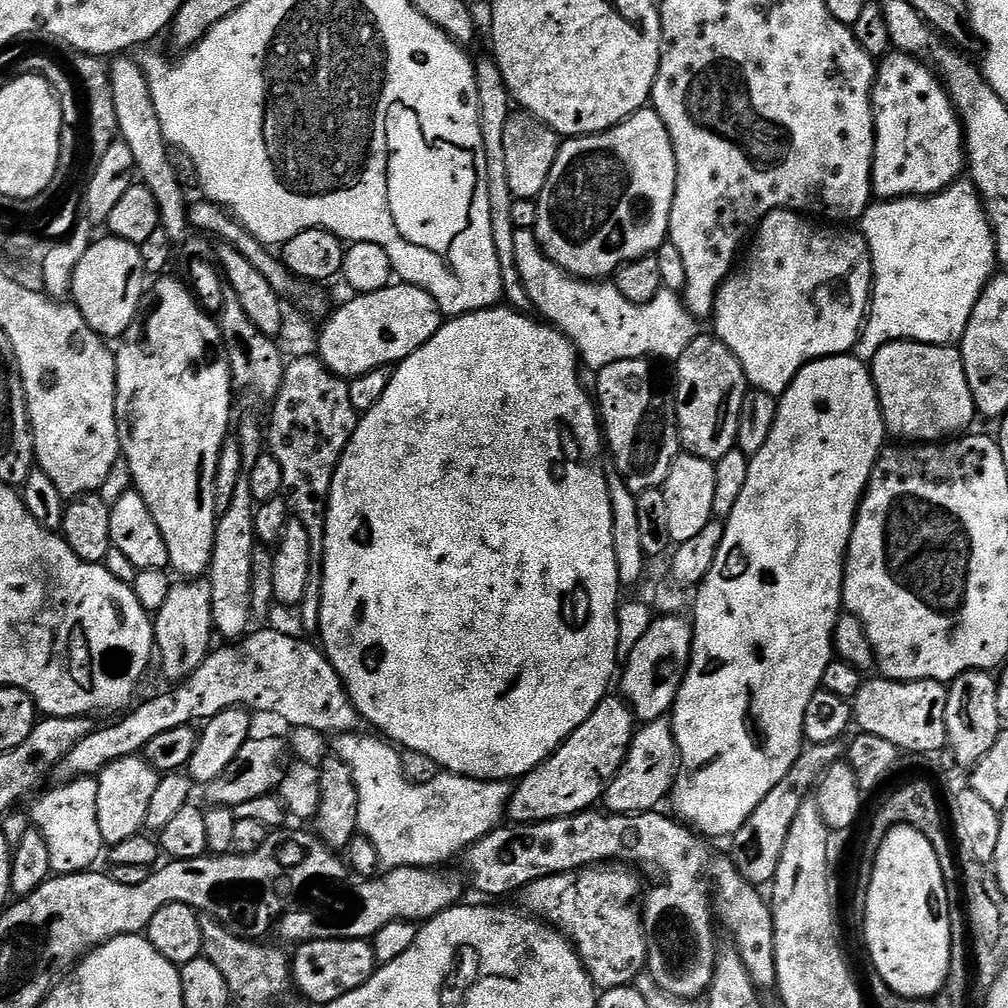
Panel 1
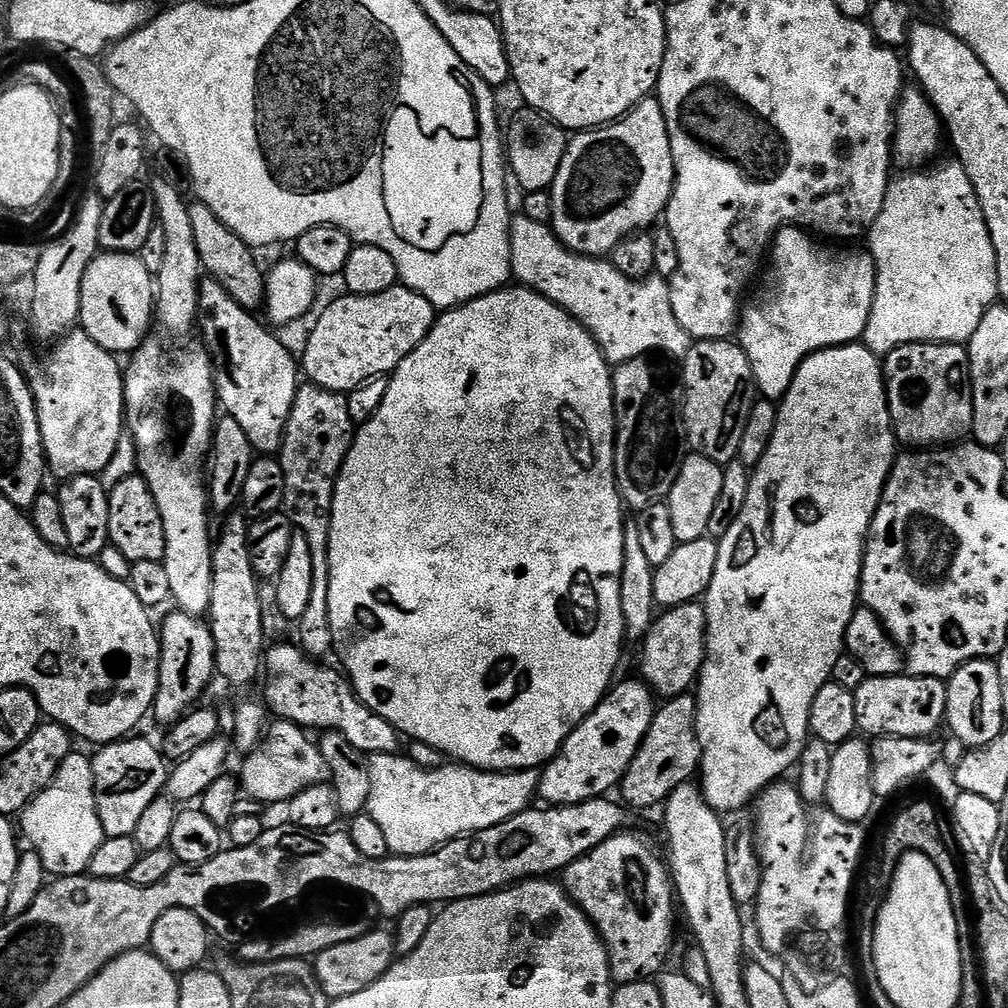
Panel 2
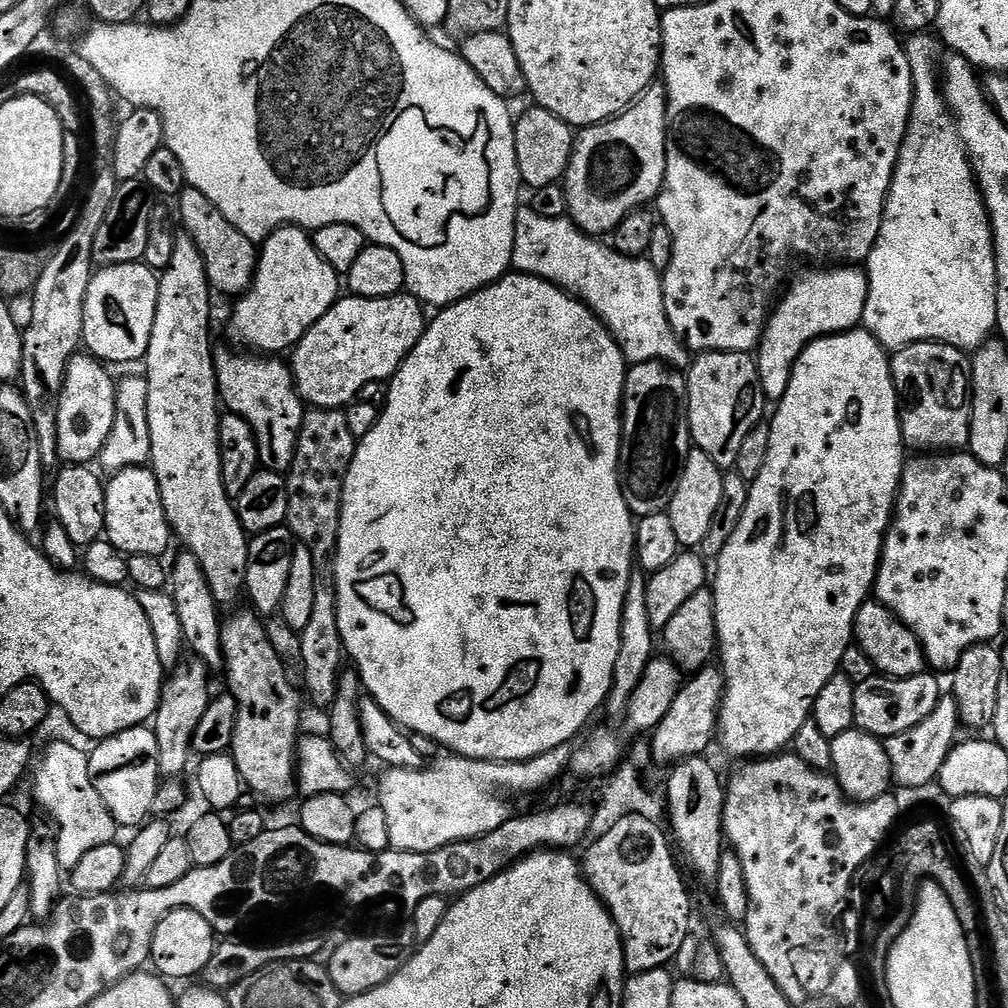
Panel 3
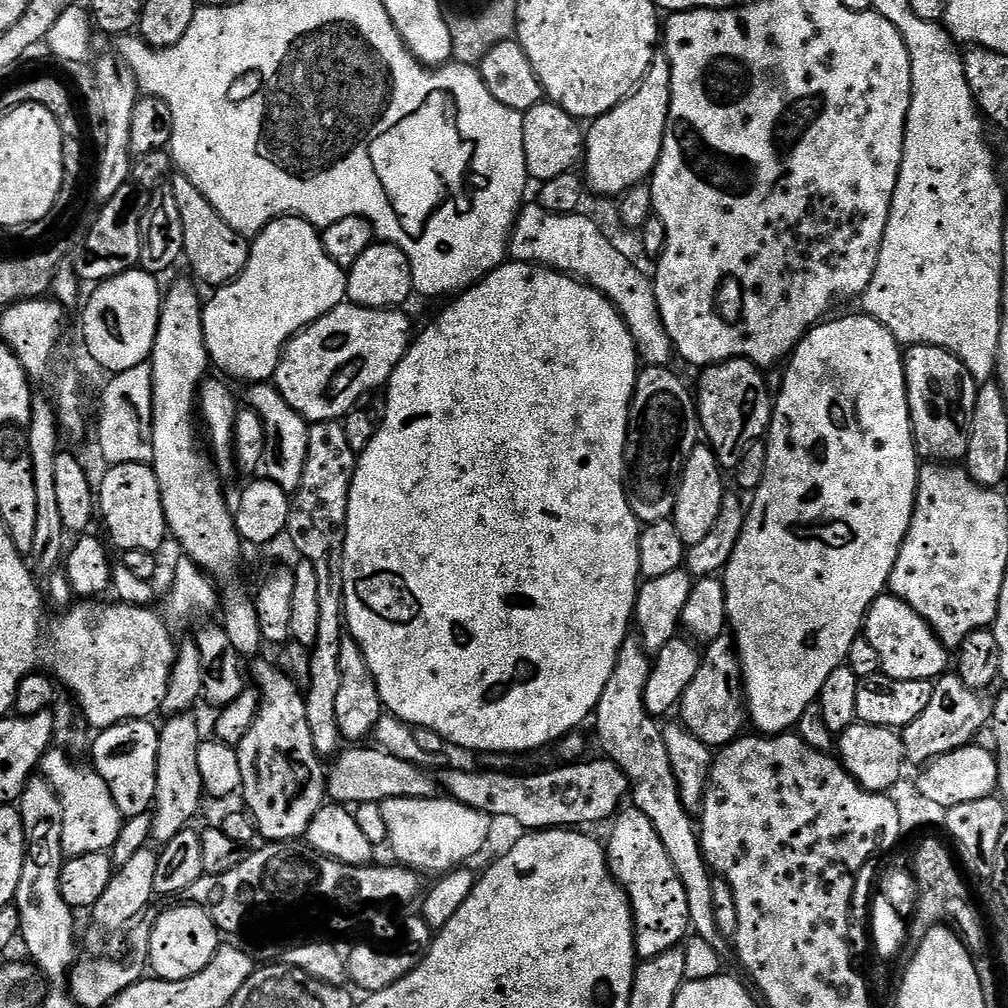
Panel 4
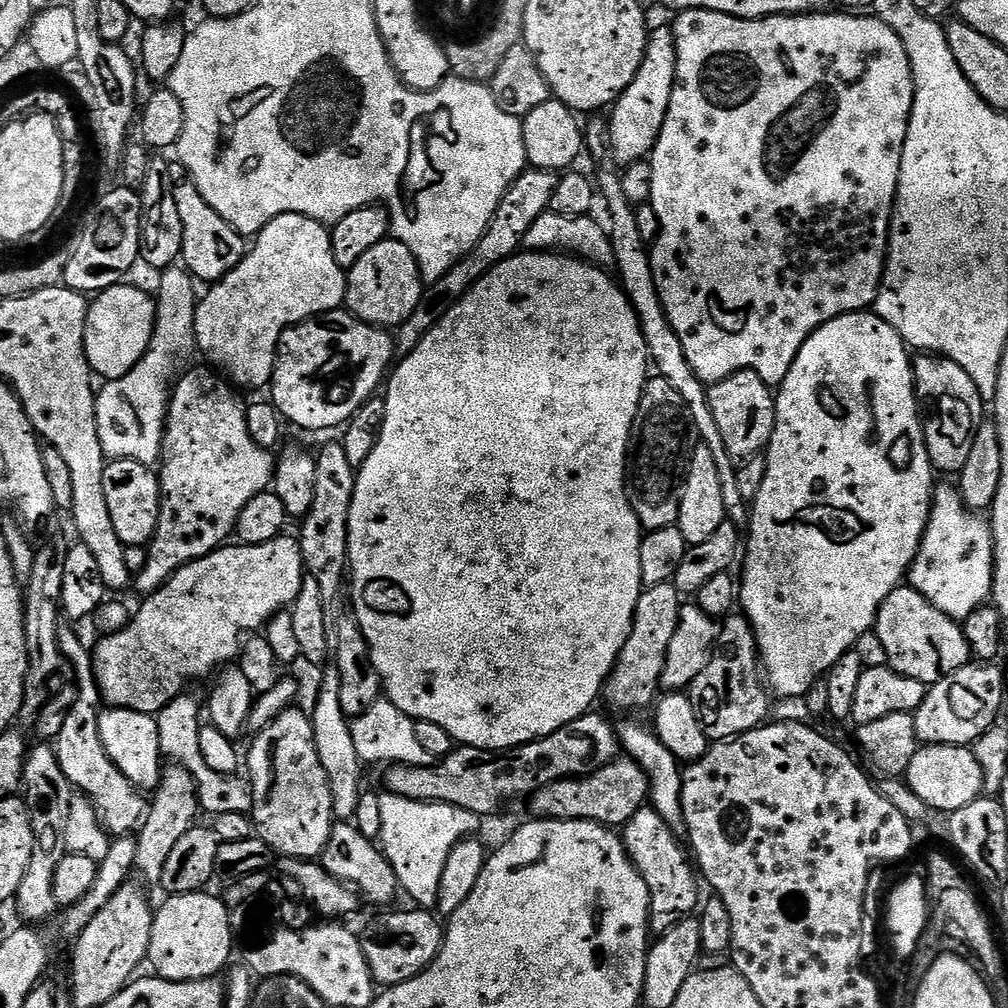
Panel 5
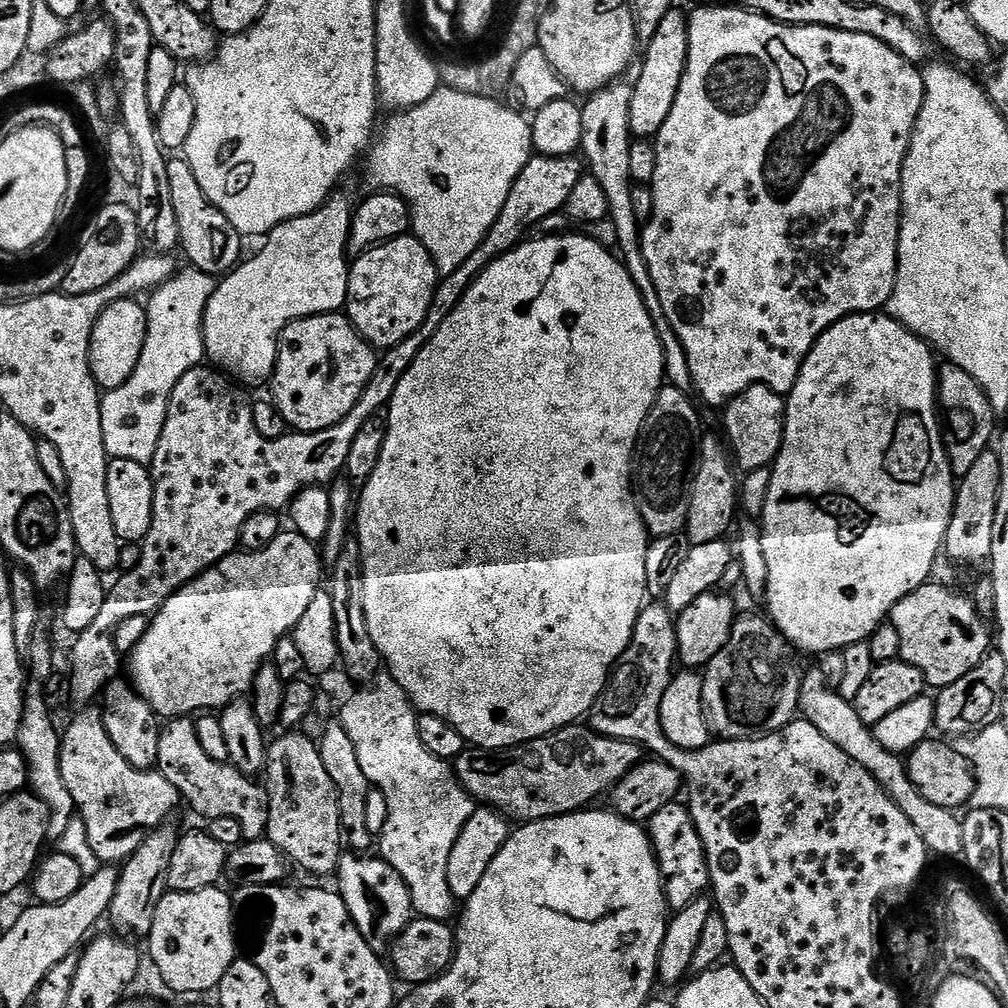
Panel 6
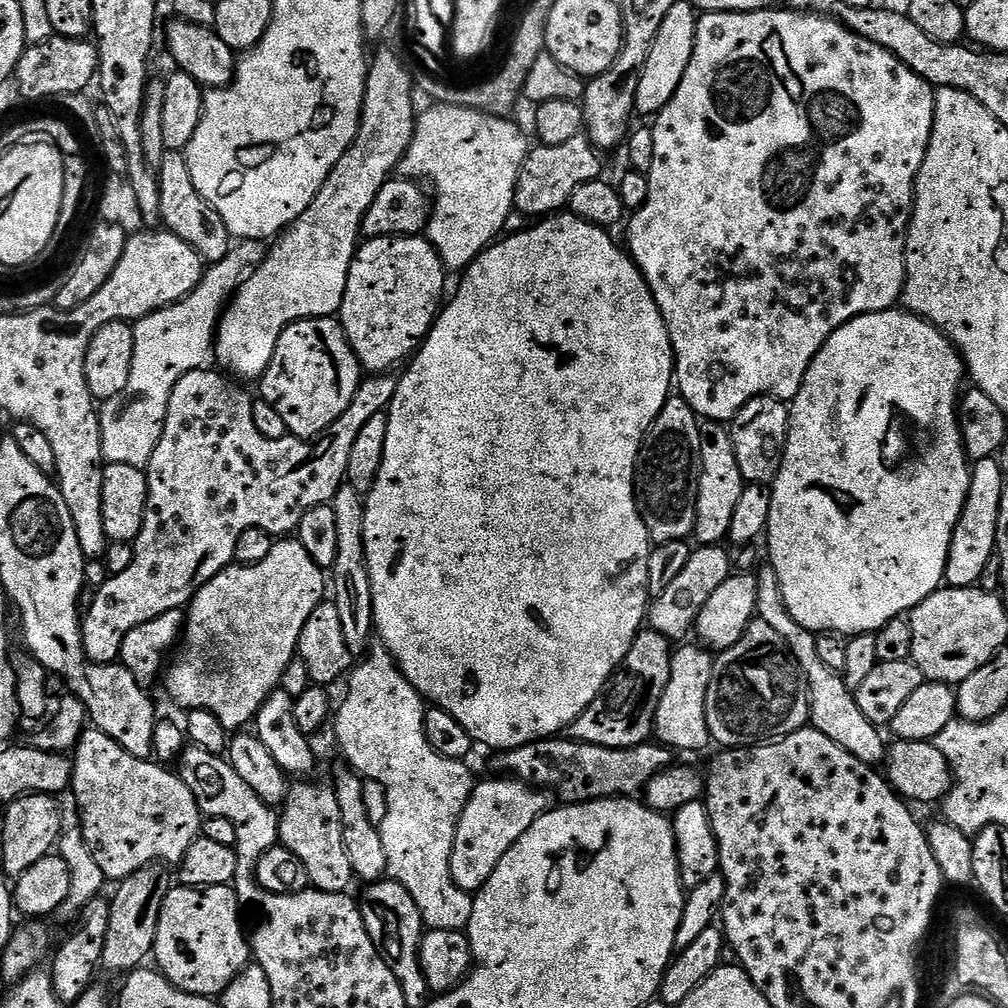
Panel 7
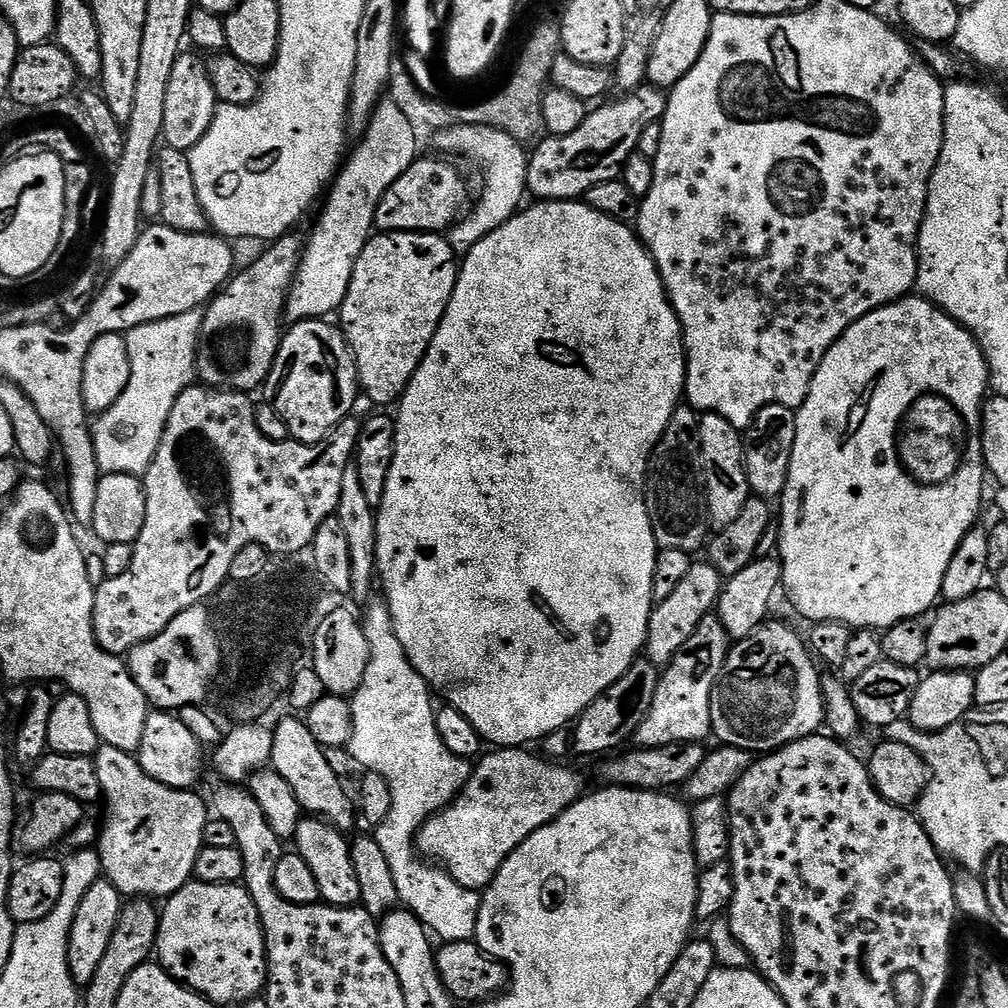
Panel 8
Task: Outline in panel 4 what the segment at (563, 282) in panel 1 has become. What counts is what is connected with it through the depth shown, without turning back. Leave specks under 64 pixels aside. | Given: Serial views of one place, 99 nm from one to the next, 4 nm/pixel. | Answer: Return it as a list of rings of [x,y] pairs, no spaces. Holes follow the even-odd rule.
[[[528,202],[520,209],[516,217],[516,225],[508,238],[508,256],[518,264],[538,264],[541,268],[552,268],[555,272],[565,272],[568,276],[582,284],[588,284],[598,290],[620,312],[620,317],[626,322],[630,334],[636,343],[639,359],[648,366],[668,366],[674,360],[672,340],[668,337],[666,326],[660,317],[656,289],[653,281],[644,277],[644,272],[585,214],[567,216],[566,214],[550,214],[538,202]]]

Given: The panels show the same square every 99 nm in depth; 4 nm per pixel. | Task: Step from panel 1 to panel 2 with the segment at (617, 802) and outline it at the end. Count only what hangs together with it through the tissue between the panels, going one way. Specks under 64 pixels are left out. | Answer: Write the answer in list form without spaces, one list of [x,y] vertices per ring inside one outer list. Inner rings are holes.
[[[685,694],[665,699],[657,707],[656,717],[650,722],[650,730],[646,730],[646,738],[630,766],[626,770],[618,792],[624,795],[623,803],[629,809],[652,808],[663,805],[669,794],[678,790],[678,786],[689,783],[700,771],[700,740],[696,736],[696,698],[695,695]]]

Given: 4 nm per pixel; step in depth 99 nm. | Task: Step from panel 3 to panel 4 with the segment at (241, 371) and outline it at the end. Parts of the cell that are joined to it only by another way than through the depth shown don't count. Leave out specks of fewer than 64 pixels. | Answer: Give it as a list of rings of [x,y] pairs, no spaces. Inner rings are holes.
[[[265,382],[254,384],[247,389],[247,407],[253,408],[262,418],[266,430],[266,450],[262,472],[267,479],[272,480],[282,490],[294,493],[298,490],[298,482],[302,482],[302,470],[306,466],[306,450],[308,449],[309,421],[298,415],[282,398],[275,383]]]

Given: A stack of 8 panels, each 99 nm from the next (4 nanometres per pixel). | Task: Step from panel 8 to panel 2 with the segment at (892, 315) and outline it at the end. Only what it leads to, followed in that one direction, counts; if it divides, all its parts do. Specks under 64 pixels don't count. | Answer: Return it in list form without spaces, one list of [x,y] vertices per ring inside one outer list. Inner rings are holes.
[[[863,343],[843,344],[841,348],[824,348],[820,352],[815,352],[812,356],[807,356],[802,363],[800,369],[794,374],[790,390],[784,396],[784,399],[778,404],[778,422],[774,426],[774,438],[770,438],[770,446],[766,450],[766,454],[762,454],[762,458],[756,463],[752,472],[752,481],[750,482],[750,490],[746,494],[746,504],[742,506],[742,514],[738,514],[738,518],[734,518],[734,526],[730,526],[730,530],[726,530],[726,534],[719,537],[718,543],[718,566],[714,566],[714,578],[710,582],[707,592],[702,597],[702,603],[706,610],[706,648],[704,650],[704,665],[700,671],[700,678],[694,688],[696,698],[696,736],[700,740],[700,771],[698,773],[698,783],[701,792],[704,794],[704,800],[714,811],[727,814],[727,812],[736,812],[743,804],[751,805],[753,801],[759,797],[760,793],[770,784],[775,784],[781,779],[783,772],[788,772],[797,767],[800,763],[800,755],[804,753],[804,747],[809,742],[810,733],[808,723],[810,722],[810,705],[814,702],[814,694],[818,694],[818,690],[823,684],[829,683],[834,670],[834,662],[838,662],[838,658],[844,652],[844,635],[846,634],[846,626],[850,624],[850,618],[854,614],[854,610],[858,607],[858,597],[860,594],[860,571],[862,570],[862,562],[864,561],[864,542],[868,539],[868,528],[872,524],[872,519],[876,513],[876,508],[880,505],[880,495],[884,493],[884,483],[888,481],[888,471],[892,469],[892,462],[898,455],[898,441],[896,433],[892,431],[892,419],[888,413],[888,395],[884,389],[884,370],[881,361],[870,349],[864,347]]]

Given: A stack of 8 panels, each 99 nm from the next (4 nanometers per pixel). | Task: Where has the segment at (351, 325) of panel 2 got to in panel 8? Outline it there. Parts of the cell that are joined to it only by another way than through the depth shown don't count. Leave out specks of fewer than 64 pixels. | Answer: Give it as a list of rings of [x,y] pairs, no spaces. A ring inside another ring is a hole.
[[[324,318],[298,320],[291,325],[292,329],[285,331],[280,338],[280,349],[274,358],[274,366],[268,375],[267,391],[272,391],[270,402],[274,410],[286,422],[288,435],[301,444],[317,444],[334,431],[347,416],[353,415],[352,407],[358,396],[358,381],[356,378],[356,362],[352,358],[352,351],[348,349],[348,342],[344,333],[335,323]]]

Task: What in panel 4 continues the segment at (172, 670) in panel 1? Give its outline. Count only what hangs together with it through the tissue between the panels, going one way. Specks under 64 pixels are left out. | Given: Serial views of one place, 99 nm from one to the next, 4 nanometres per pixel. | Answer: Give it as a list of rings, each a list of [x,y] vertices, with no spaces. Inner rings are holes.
[[[191,711],[170,716],[159,725],[158,738],[158,782],[156,783],[156,803],[154,805],[151,839],[163,846],[174,838],[174,834],[183,832],[193,823],[196,811],[200,808],[200,799],[205,799],[202,774],[198,774],[198,750],[202,743],[200,724],[192,717]]]

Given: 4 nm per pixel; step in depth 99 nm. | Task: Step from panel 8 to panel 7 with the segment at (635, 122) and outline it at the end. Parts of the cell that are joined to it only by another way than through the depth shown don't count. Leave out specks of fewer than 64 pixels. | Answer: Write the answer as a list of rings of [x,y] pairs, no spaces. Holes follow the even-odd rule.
[[[581,134],[570,138],[570,142],[562,142],[562,146],[550,146],[540,144],[533,147],[527,158],[524,159],[522,170],[518,174],[516,183],[516,193],[514,194],[514,208],[517,213],[521,212],[524,216],[536,216],[532,218],[547,218],[561,210],[568,208],[568,199],[582,186],[582,182],[601,179],[604,164],[600,161],[601,153],[595,144],[588,139],[587,135]]]

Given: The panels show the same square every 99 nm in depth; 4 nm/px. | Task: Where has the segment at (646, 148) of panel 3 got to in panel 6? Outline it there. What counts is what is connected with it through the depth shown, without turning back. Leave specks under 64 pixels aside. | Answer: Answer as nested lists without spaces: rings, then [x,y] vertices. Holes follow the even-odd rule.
[[[674,6],[662,18],[658,30],[654,30],[654,38],[646,42],[648,48],[642,57],[642,78],[634,86],[634,98],[630,98],[630,130],[636,138],[655,138],[662,130],[662,122],[670,118],[670,110],[674,106],[674,98],[678,98],[680,83],[688,65],[690,50],[690,30],[688,29],[689,13],[679,12]]]

